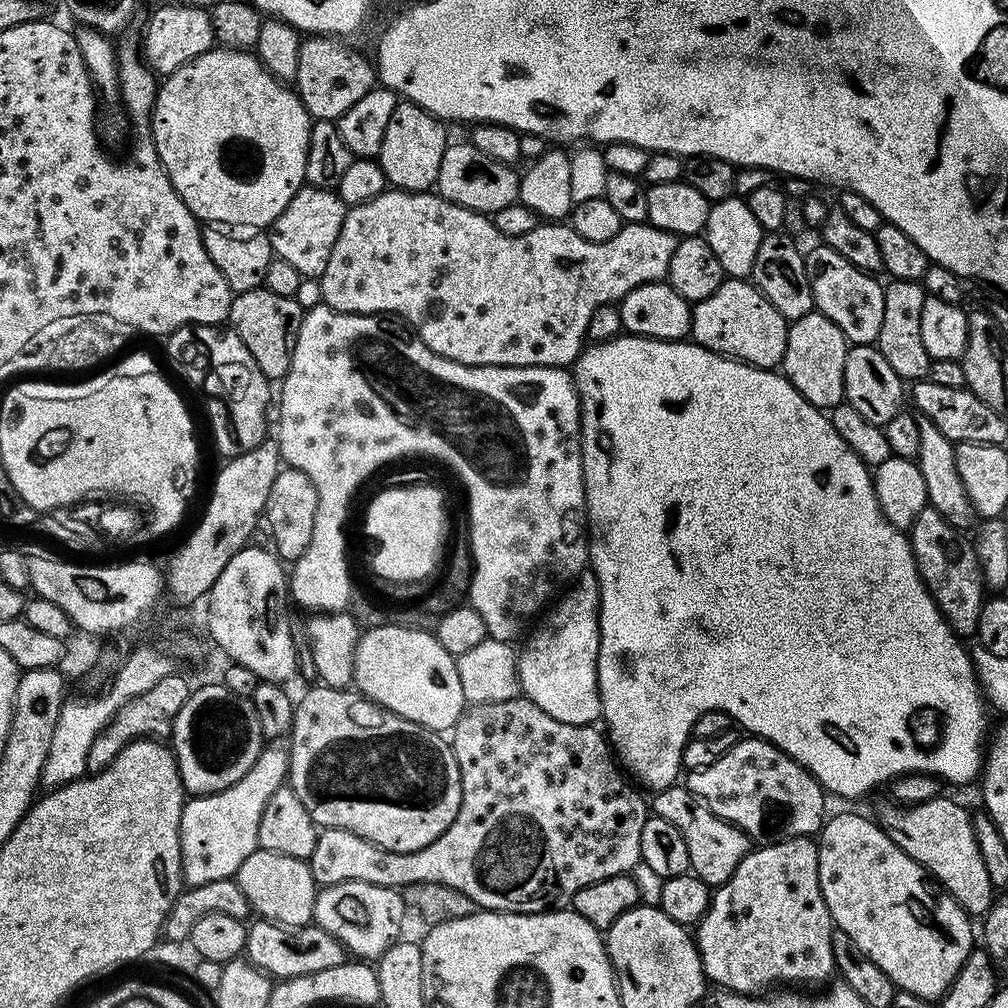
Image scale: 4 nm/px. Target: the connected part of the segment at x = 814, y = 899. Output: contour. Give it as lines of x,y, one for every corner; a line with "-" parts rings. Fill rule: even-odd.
795,836
789,840
777,840
775,842
765,843
763,846
757,847
757,850
750,850
742,858
742,862
738,862
738,866
734,870
732,877
725,884
719,885
711,893
708,909
706,914
695,925
694,939
696,947
700,950
700,961
704,967
705,977
709,981
712,980
716,984
721,984
721,989
730,992
743,992
745,994
760,994
771,984
784,984
780,986
796,986
792,984
820,984
828,975
837,971
835,952
832,949
832,932
834,925
832,923
832,915
826,906
826,902
822,898
822,890
818,882
818,844
815,839
807,836

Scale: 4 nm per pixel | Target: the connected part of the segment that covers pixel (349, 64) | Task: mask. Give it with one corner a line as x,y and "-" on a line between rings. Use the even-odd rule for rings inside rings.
310,36
303,39
299,50
299,66
294,88
306,110
315,121
337,121
360,98
373,90
376,84
376,71
373,63
356,52
342,58
343,48
339,41
331,37

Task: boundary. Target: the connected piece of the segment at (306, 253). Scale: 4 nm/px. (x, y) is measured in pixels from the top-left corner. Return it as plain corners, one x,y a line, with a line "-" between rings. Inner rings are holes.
305,186
290,198
286,210
278,214
271,229
272,251
281,260
288,260
302,278
318,278
330,262
330,250
342,230
346,205
330,188

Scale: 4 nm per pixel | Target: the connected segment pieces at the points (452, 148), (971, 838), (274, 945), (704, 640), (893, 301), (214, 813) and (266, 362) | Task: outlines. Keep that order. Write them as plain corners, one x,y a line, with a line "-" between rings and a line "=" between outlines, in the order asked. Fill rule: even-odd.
449,143
442,154
442,166
435,187
444,199
475,212
491,214
502,206
517,203
522,196
522,180
515,167
496,160
483,147
472,144
=
939,794
920,804
907,806
895,802
880,804
874,819
884,829
884,833
910,859
922,865
925,872
935,877
940,887
949,892
965,910
971,909
971,904
987,910
992,907
994,889
975,840
972,816
969,810
967,812
962,805
947,800
945,796
=
256,918
248,924
248,937
244,947
246,958
254,967
262,969
277,981
298,978
302,974
318,974
318,970
330,970
330,966
346,963
346,949
338,938
326,934
315,923
301,928
273,924
271,920
=
621,334
615,336
613,340
589,343
576,359
574,379
576,392
580,396
580,453
584,456
584,493
591,524
588,558
591,571
596,573
596,581
600,584
600,662
596,665
596,674
600,681
600,706
603,723
608,723
607,739
619,763
629,773
632,771
646,787
652,788
651,790
673,787
677,783
676,775
681,775
682,772
680,762
682,750
693,735
700,716
707,711
725,711
745,733
758,736
761,740
778,746
778,750
794,758
794,762
801,764
820,783
825,793
832,795
833,792
834,795
845,796
848,800
854,799
855,796
864,796
867,792
874,791
879,784
887,785
900,776
919,774
935,777
940,782
949,780
952,784
968,784
975,776
977,779
981,775
982,749
986,744
986,732
984,736
986,700
978,683
973,657
970,652
968,656
967,650
964,649
965,641
944,621
940,607
928,593
928,588
916,565
909,537
901,529
894,527
882,514
876,497
874,476
869,465
862,463
858,454
854,454
854,450
850,450
850,446
842,442
838,430
834,430
831,419
821,409
806,402
806,398
802,398
802,394
798,394
798,390
794,390
791,382
779,371
755,368
752,364
721,356
719,352
712,352
695,342
652,340
648,336
=
893,279
884,290
884,305
882,306
882,330
878,334
876,344
882,358
890,362
894,374
898,374
905,382
915,382
925,379
932,359
926,354
926,346
922,342
922,330
919,318
922,316
922,306
926,289
920,280
=
268,746
260,753
256,765
247,772
234,786
230,786
221,792
211,792
209,796
192,796
182,810
180,819
180,862
182,865
182,880
185,885
199,886
206,882
218,882
235,877
236,871
250,858
250,854
258,847
256,835
258,834
258,822
262,822
262,810
274,794
274,790
285,787
288,775
289,749
276,748
280,746
=
255,288
233,295
228,320
231,328
246,342
246,350
258,362
258,370
268,377
269,381
283,381
290,370
290,362
294,354
294,346
298,338
298,330
304,321
305,309
290,296
274,294
269,288

